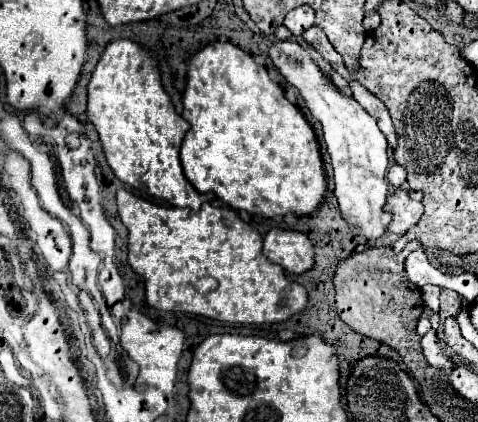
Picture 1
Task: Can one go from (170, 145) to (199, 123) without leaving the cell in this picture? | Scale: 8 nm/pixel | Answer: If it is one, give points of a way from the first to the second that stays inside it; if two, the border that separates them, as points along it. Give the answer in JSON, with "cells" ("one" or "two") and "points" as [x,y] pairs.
{"cells":"two","points":[[181,114],[190,124],[190,129],[182,140],[180,162],[182,163],[184,176],[199,192]]}

